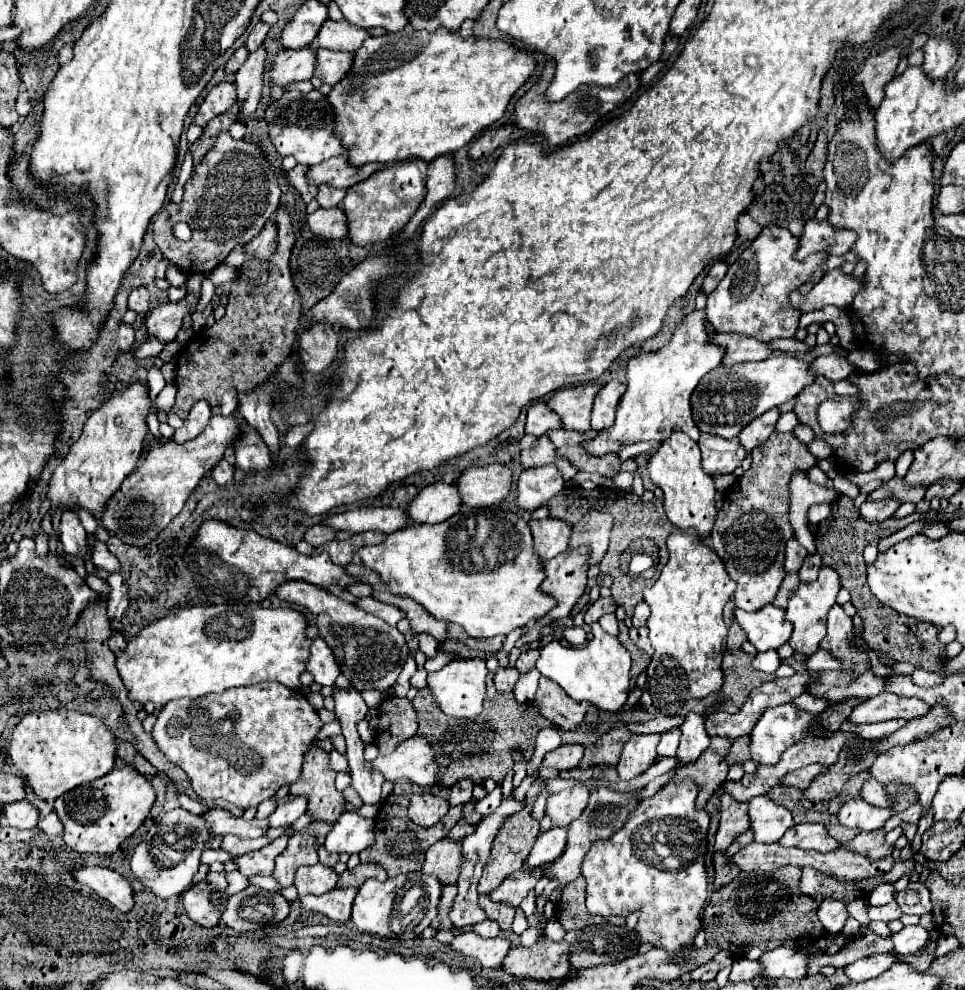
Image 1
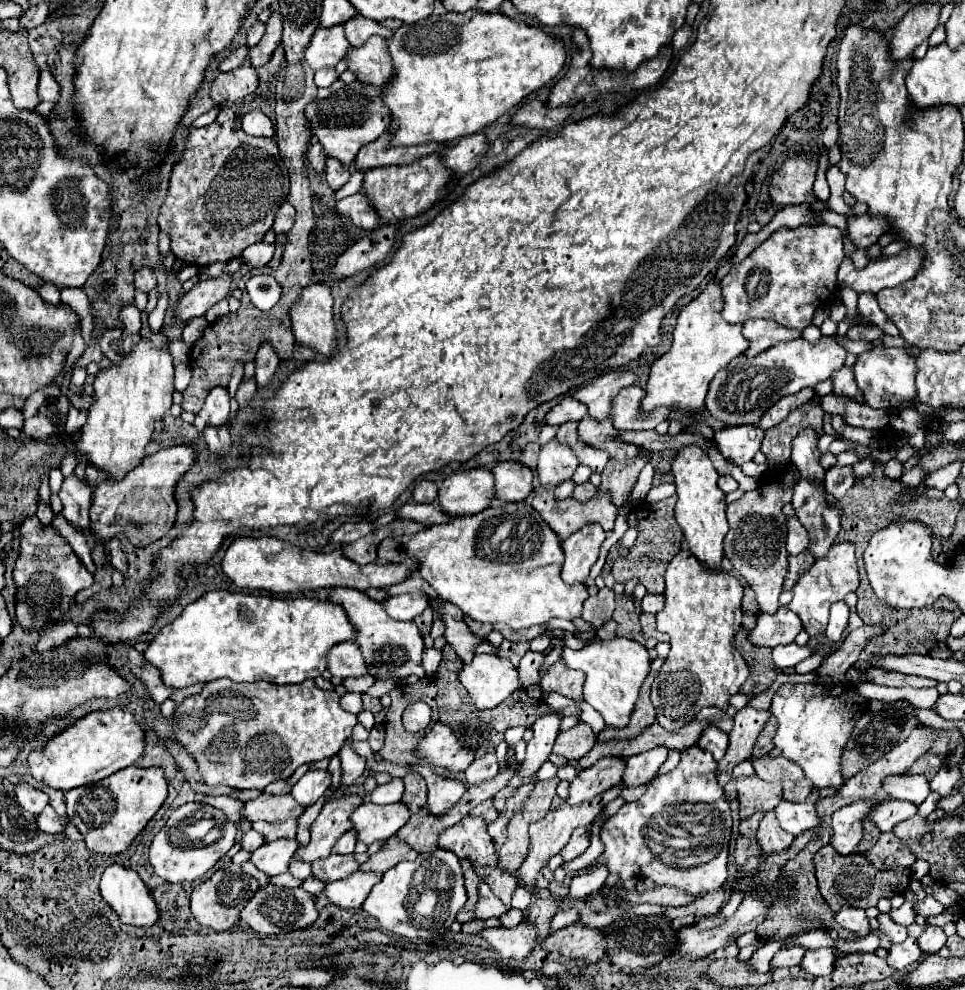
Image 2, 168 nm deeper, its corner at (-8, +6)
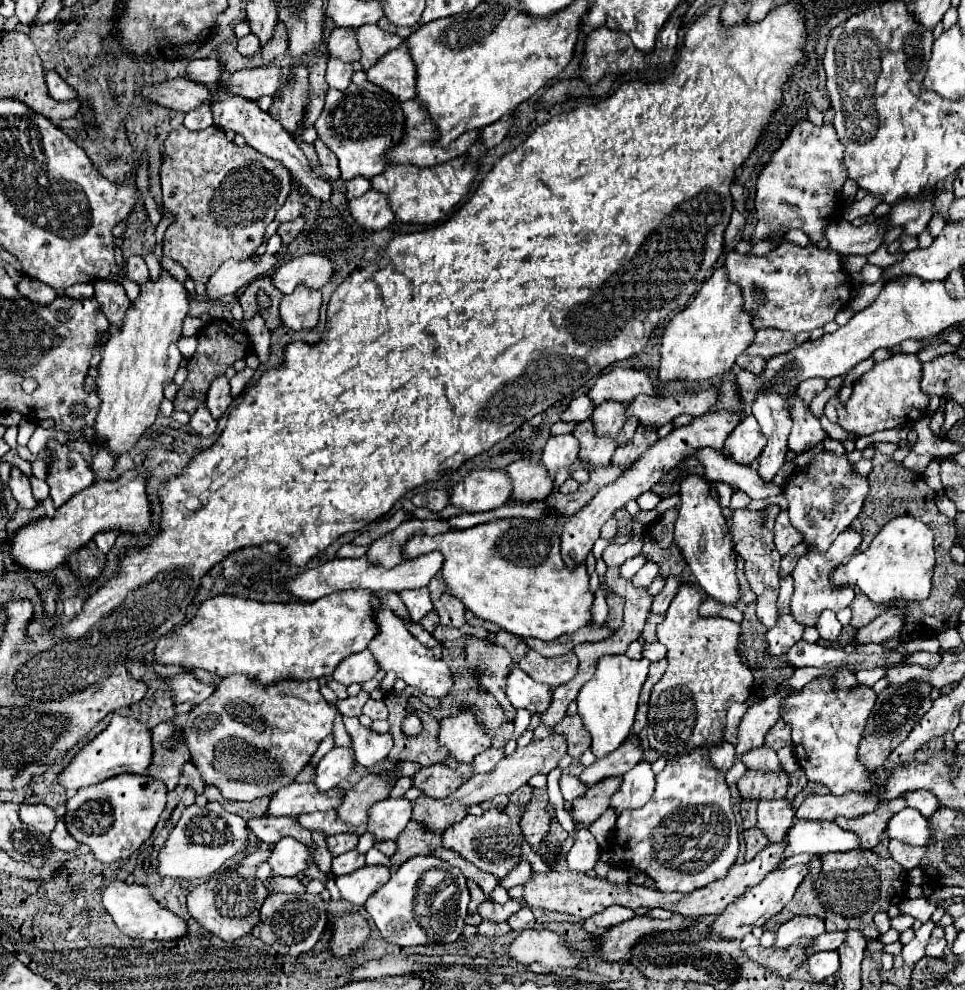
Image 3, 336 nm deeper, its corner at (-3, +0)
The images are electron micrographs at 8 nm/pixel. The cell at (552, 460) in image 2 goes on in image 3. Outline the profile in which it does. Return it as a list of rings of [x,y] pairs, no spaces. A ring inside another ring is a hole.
[[[556,435],[546,441],[542,451],[542,465],[550,475],[562,467],[570,467],[578,457],[578,441],[570,435]]]

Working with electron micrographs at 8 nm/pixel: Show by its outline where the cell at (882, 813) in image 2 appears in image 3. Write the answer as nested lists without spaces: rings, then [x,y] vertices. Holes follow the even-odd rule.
[[[906,807],[898,811],[886,825],[886,833],[890,839],[898,839],[906,845],[926,845],[930,841],[930,829],[926,817],[918,811]]]

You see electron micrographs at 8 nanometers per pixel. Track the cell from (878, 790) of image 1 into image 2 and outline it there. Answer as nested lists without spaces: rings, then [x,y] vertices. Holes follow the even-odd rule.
[[[895,775],[883,781],[883,791],[893,799],[903,799],[921,805],[931,793],[931,787],[925,775]]]

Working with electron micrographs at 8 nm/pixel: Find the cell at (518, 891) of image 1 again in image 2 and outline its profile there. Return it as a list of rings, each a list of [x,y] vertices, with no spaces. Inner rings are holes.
[[[615,785],[615,787],[607,789],[607,791],[603,791],[601,795],[597,795],[595,799],[589,799],[589,801],[577,803],[577,805],[569,805],[569,803],[565,803],[565,801],[563,801],[561,805],[551,807],[551,809],[549,809],[549,813],[547,813],[541,821],[533,823],[533,825],[529,827],[529,835],[531,835],[529,855],[527,855],[527,859],[523,861],[523,865],[519,867],[519,873],[521,873],[523,883],[527,883],[527,885],[535,885],[535,881],[537,881],[537,877],[539,877],[541,867],[543,867],[543,865],[545,865],[545,863],[555,855],[555,853],[559,853],[559,851],[567,845],[567,839],[571,837],[571,833],[575,831],[575,827],[589,827],[589,825],[591,825],[591,821],[593,821],[593,819],[599,815],[599,811],[603,809],[603,805],[605,805],[607,801],[611,801],[611,799],[619,797],[621,789],[623,789],[623,785]]]

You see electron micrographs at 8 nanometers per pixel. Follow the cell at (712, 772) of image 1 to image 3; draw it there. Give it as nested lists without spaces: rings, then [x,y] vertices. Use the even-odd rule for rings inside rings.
[[[786,689],[770,695],[764,699],[764,703],[754,703],[748,707],[746,715],[742,717],[738,725],[738,743],[736,743],[736,755],[748,753],[752,749],[758,749],[768,733],[768,729],[780,719],[780,699]]]

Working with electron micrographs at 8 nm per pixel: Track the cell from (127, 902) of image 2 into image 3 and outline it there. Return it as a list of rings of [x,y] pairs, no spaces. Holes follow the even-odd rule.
[[[112,881],[102,893],[102,903],[104,903],[106,911],[112,915],[116,927],[132,939],[170,941],[170,939],[178,939],[186,933],[186,923],[180,917],[176,917],[174,913],[170,913],[168,909],[160,907],[152,899],[148,887],[144,887],[144,885],[128,885],[124,881]]]

